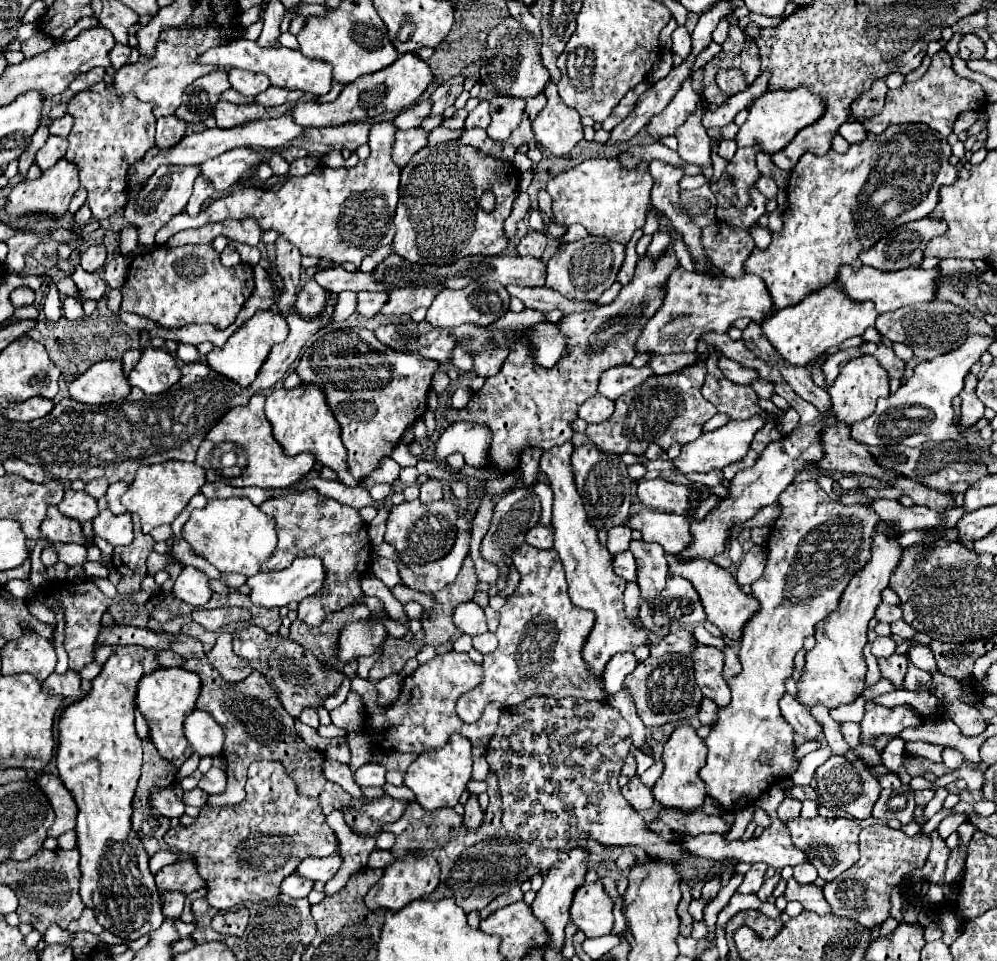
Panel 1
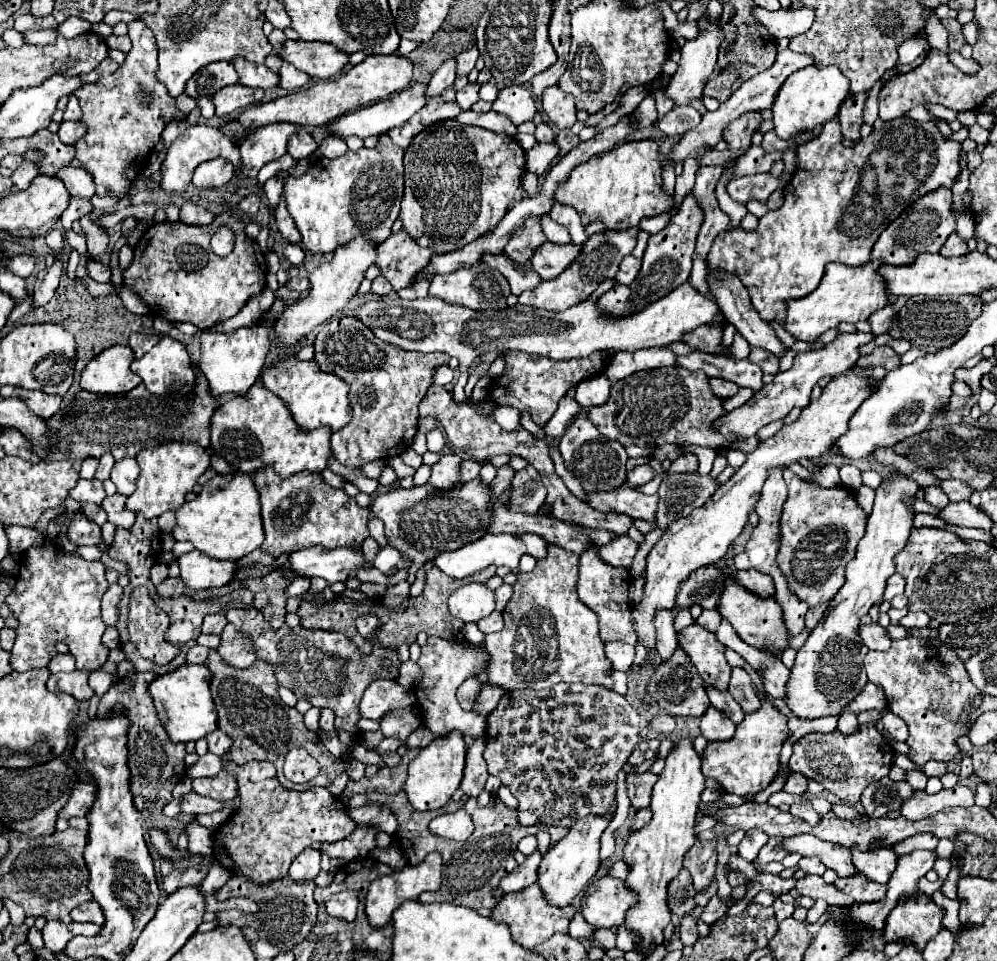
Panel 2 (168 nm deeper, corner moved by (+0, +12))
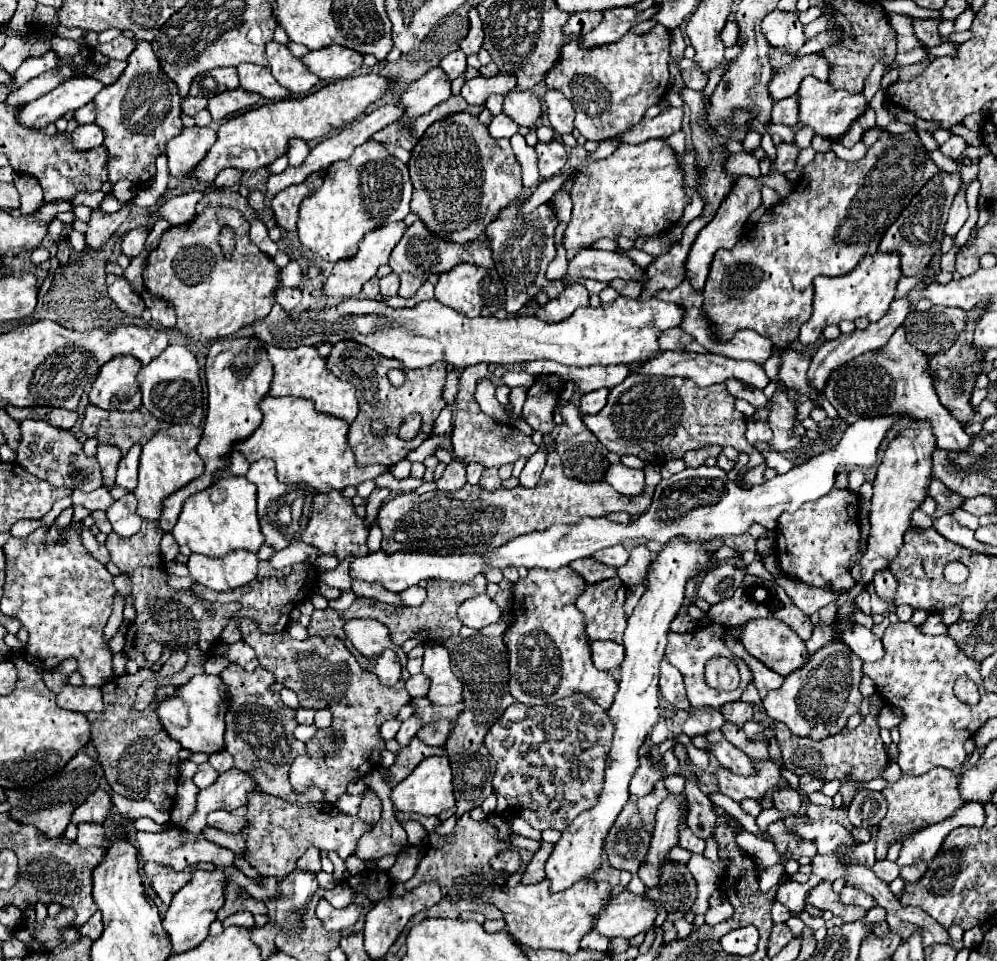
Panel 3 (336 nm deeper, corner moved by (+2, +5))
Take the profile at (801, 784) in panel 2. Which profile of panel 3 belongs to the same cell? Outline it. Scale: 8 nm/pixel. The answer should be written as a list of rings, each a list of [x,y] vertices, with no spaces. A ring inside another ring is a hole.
[[[807,774],[799,778],[799,792],[803,792],[803,794],[811,794],[815,790],[821,790],[821,786],[823,786],[821,778],[809,778]]]

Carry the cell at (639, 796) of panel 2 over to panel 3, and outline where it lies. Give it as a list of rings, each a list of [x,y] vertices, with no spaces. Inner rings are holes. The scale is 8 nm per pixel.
[[[659,780],[655,784],[655,788],[647,794],[647,796],[641,796],[637,798],[637,808],[639,808],[639,814],[641,814],[641,820],[643,820],[643,828],[647,832],[653,830],[653,812],[657,810],[657,806],[661,804],[661,798],[665,798],[667,794],[667,788],[663,786],[663,782]]]

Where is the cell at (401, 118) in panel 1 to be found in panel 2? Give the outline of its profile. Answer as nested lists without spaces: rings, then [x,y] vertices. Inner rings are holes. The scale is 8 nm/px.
[[[449,57],[449,59],[435,71],[435,75],[431,77],[431,81],[429,81],[429,91],[427,91],[427,99],[441,95],[443,89],[447,89],[447,87],[451,87],[451,85],[455,83],[455,77],[457,77],[457,61],[455,61],[455,57]]]

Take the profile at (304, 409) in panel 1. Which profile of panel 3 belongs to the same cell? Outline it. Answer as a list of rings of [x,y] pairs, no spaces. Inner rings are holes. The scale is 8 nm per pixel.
[[[267,346],[269,360],[275,368],[273,382],[269,396],[299,396],[299,398],[309,398],[315,404],[317,412],[335,416],[351,424],[357,416],[359,404],[355,398],[355,390],[349,382],[337,380],[327,368],[325,368],[325,358],[317,354],[315,346],[297,346],[297,348],[275,348]]]

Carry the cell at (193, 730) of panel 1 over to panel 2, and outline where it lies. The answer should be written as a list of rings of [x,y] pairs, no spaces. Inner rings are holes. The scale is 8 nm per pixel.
[[[217,729],[217,731],[209,733],[205,739],[207,739],[207,743],[209,743],[209,751],[211,751],[211,753],[215,753],[217,757],[221,757],[223,753],[227,753],[227,751],[231,749],[231,745],[233,745],[231,737],[229,737],[229,735],[225,735],[221,729]]]

